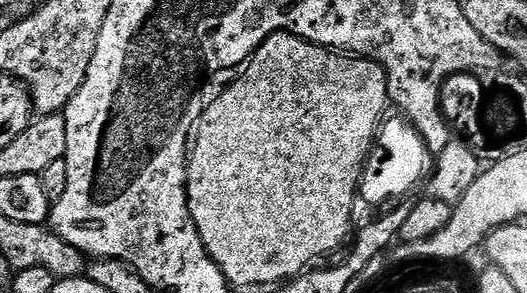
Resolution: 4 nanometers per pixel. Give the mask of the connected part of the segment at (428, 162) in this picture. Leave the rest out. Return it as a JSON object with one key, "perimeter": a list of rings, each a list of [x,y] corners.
{"perimeter":[[[396,115],[382,122],[375,139],[375,147],[366,156],[365,169],[358,186],[360,200],[369,205],[381,205],[409,192],[421,179],[432,172],[435,164],[433,154],[425,147],[425,141],[406,118]]]}

